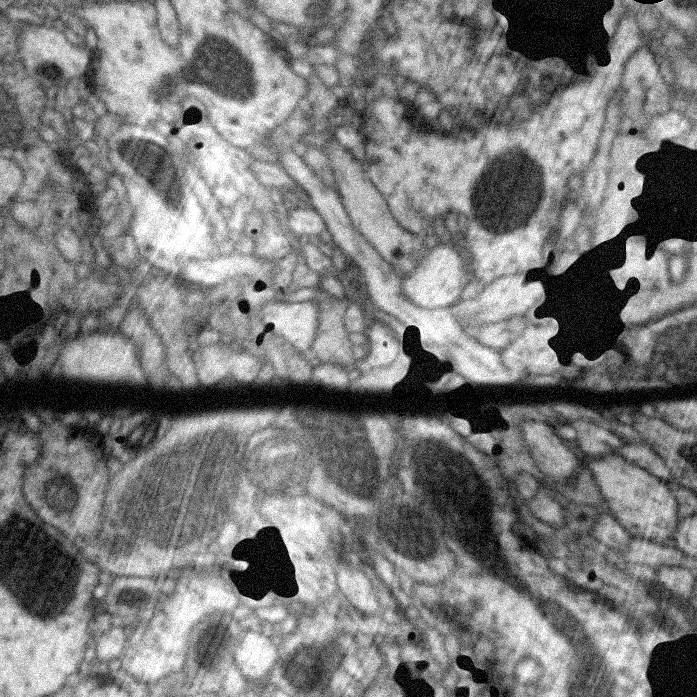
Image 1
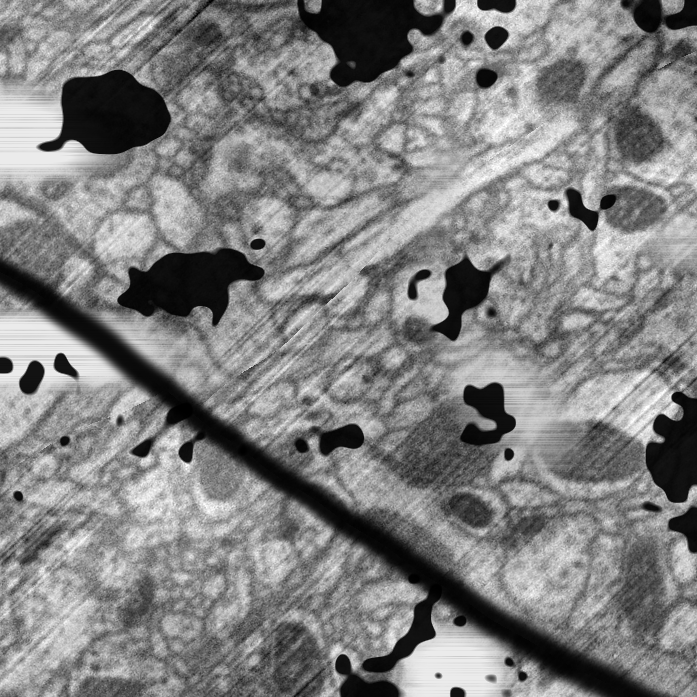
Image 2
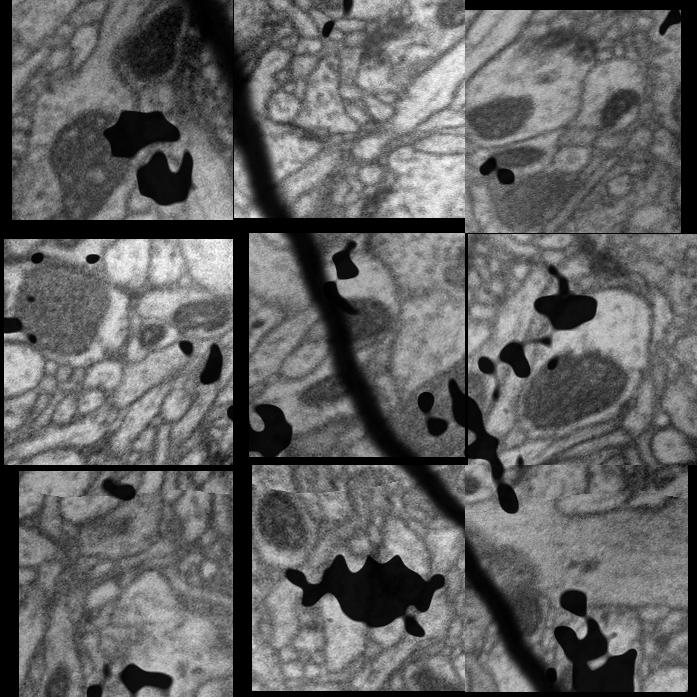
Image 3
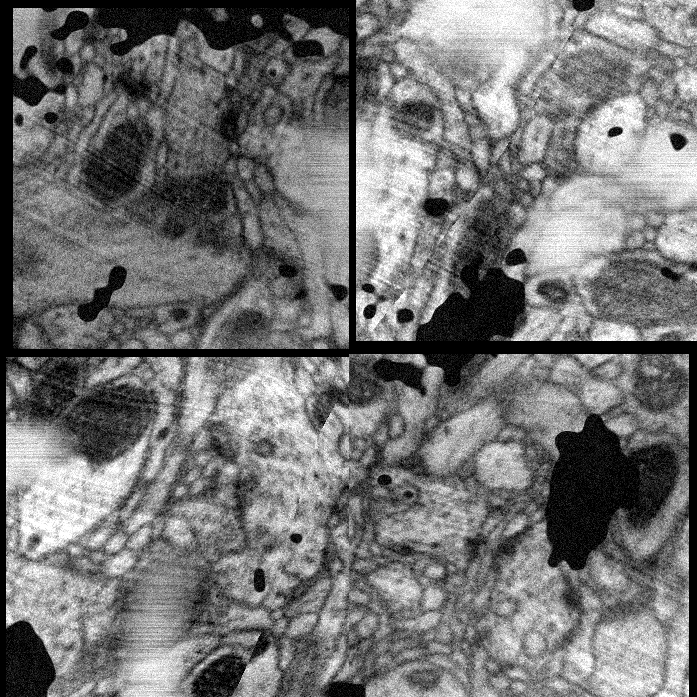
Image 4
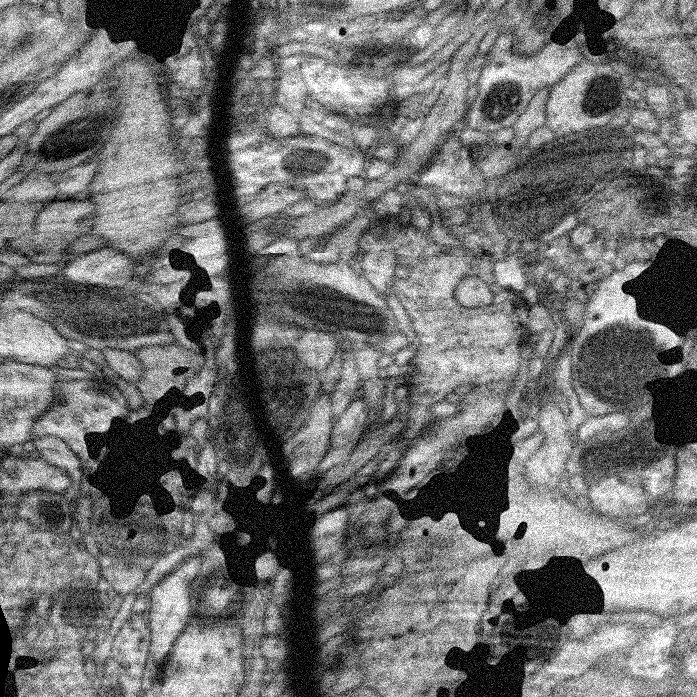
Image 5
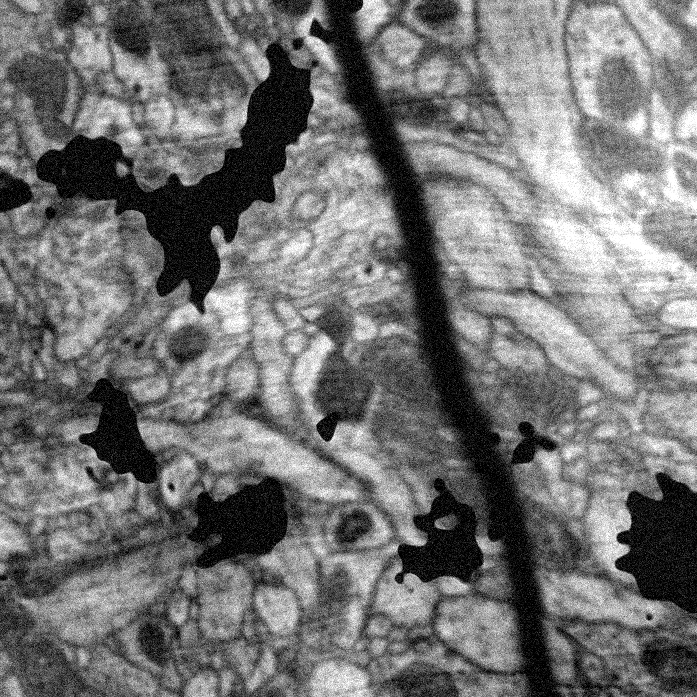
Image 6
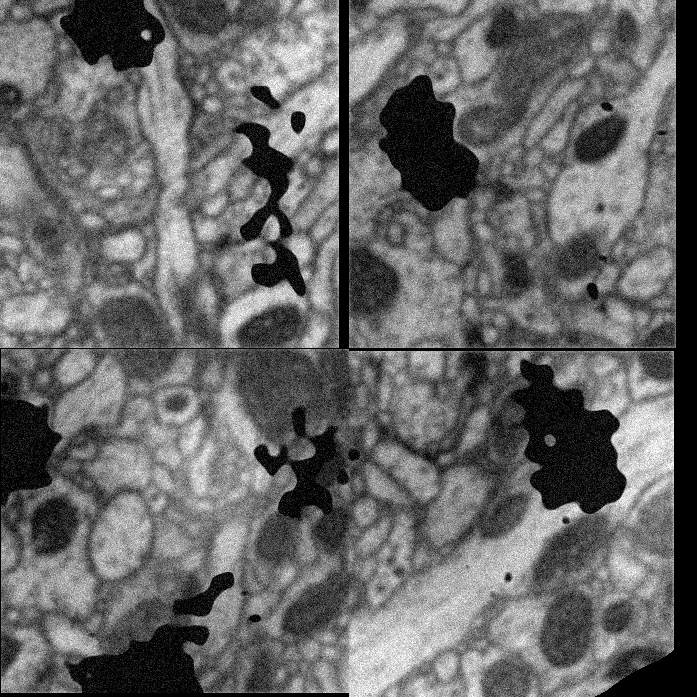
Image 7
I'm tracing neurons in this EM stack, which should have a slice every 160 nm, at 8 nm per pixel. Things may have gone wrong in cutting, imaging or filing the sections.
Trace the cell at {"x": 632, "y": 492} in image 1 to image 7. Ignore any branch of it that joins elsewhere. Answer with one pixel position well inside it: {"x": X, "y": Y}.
{"x": 120, "y": 542}

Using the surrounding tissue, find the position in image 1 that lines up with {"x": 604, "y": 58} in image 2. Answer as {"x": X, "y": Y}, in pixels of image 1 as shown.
{"x": 182, "y": 0}

